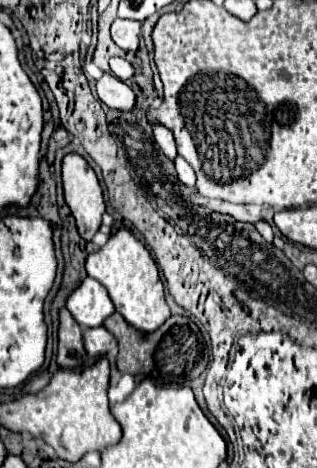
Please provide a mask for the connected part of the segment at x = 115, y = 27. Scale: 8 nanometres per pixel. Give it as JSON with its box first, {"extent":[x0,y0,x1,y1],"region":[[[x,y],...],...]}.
{"extent":[112,19,140,51],"region":[[[116,19],[112,23],[112,39],[124,51],[138,51],[140,45],[140,23],[128,19]]]}

